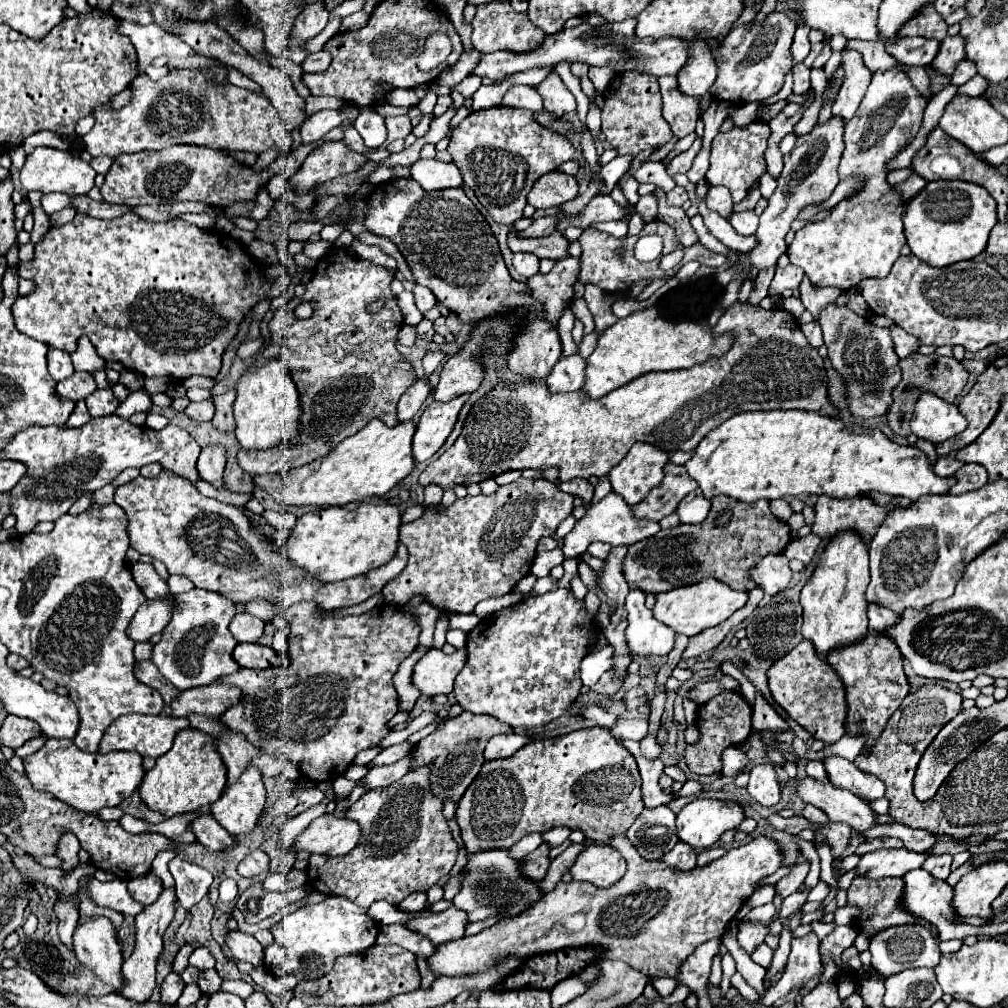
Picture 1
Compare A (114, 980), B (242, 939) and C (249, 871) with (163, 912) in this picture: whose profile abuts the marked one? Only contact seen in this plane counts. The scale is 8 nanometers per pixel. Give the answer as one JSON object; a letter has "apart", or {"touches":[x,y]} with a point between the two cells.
{"A":{"touches":[123,975]},"B":"apart","C":"apart"}

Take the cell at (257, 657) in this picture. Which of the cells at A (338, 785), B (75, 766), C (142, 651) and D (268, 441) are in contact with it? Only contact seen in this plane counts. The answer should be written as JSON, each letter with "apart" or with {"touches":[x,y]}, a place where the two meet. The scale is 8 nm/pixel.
{"A":"apart","B":"apart","C":"apart","D":"apart"}

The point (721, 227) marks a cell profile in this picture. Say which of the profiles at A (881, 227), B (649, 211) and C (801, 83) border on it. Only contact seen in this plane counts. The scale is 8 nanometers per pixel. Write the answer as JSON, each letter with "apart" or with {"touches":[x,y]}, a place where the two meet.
{"A":"apart","B":"apart","C":"apart"}

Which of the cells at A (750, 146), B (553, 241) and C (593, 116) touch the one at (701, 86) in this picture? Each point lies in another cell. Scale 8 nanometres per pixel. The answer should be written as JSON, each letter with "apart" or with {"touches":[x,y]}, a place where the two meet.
{"A":"apart","B":"apart","C":"apart"}

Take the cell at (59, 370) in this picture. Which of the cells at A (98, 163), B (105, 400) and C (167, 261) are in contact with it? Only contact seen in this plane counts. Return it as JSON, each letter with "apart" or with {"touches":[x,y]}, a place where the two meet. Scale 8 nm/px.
{"A":"apart","B":"apart","C":{"touches":[60,348]}}

